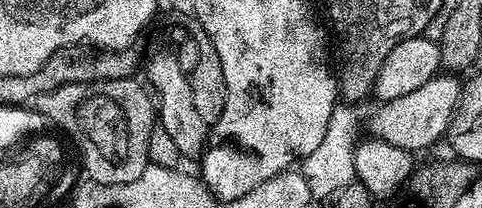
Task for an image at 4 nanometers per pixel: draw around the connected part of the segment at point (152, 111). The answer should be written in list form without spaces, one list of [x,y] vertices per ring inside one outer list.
[[[125,77],[90,83],[68,83],[56,87],[54,91],[44,91],[42,95],[36,95],[33,99],[32,108],[44,114],[51,126],[59,125],[64,132],[74,136],[74,141],[78,144],[78,153],[82,156],[82,165],[86,168],[85,176],[91,181],[105,185],[132,183],[132,179],[140,179],[140,175],[146,169],[150,160],[149,137],[156,128],[156,105],[147,86],[139,81],[134,77]]]

